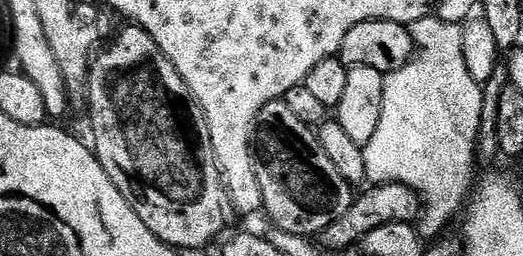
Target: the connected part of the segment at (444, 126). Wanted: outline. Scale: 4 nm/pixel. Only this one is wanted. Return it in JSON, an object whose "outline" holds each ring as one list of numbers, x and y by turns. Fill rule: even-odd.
{"outline":[[430,16,412,23,413,45,415,47,415,57,403,68,385,75,383,84,383,112,379,116,379,128,375,128,375,136,363,147,365,159,367,160,367,179,370,183,380,184,383,182,398,182,413,191,418,199,423,203,423,209,419,214,419,226,424,237,429,240,436,239,444,235,449,226,449,221,460,212,465,206,465,201,469,198,469,193,473,190,473,165,478,165,477,157,477,137,479,136,479,120,481,119,481,96,483,93,482,83,476,82,467,72,466,61,463,58,463,30,461,26,447,24,442,18]]}

